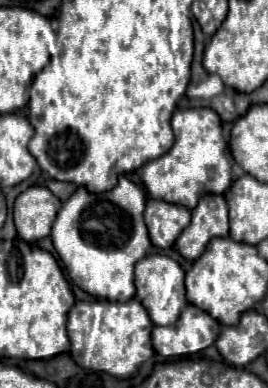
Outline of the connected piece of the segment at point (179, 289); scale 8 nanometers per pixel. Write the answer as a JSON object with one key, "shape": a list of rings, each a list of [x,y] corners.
{"shape":[[[148,255],[136,263],[134,269],[136,281],[136,299],[146,307],[154,325],[176,323],[182,307],[186,307],[186,289],[184,289],[184,271],[182,267],[166,255]]]}

